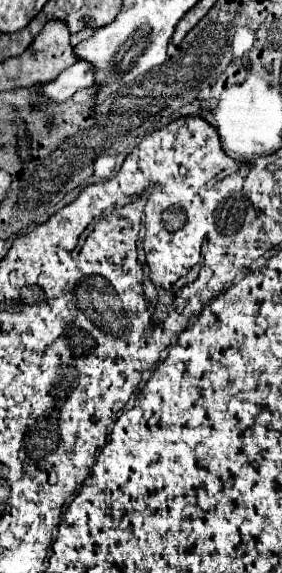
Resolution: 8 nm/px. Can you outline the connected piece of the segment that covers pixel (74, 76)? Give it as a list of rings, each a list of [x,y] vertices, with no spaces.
[[[77,61],[65,73],[61,73],[55,81],[43,85],[43,95],[55,103],[69,99],[77,89],[93,85],[93,65],[89,61]]]

